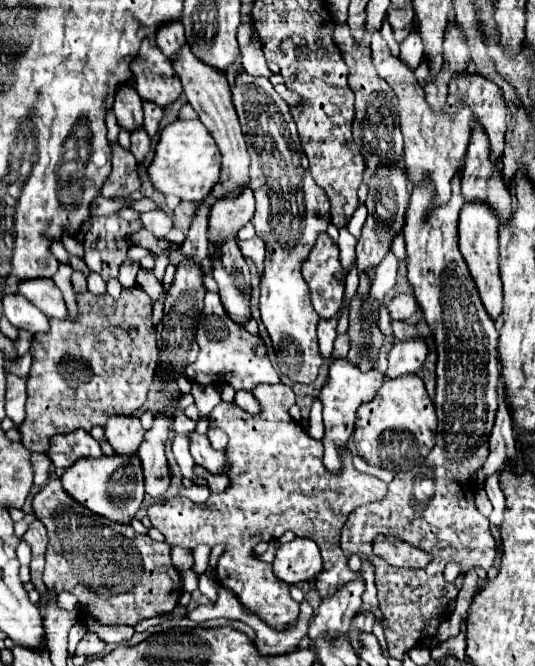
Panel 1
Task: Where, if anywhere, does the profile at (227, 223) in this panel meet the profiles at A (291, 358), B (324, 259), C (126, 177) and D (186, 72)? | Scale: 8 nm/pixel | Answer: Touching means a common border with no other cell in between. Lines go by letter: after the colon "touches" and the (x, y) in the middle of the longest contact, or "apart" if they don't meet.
A: touches (254, 202)
B: apart
C: apart
D: touches (233, 197)

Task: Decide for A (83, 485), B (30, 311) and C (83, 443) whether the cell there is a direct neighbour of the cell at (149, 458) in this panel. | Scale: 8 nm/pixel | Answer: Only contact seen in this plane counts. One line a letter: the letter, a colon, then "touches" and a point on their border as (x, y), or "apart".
A: touches (142, 473)
B: apart
C: apart

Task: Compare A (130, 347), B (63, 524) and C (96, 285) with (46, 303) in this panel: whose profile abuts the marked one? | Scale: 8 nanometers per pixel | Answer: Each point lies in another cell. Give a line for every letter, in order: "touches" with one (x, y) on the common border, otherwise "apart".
A: touches (58, 318)
B: apart
C: apart

